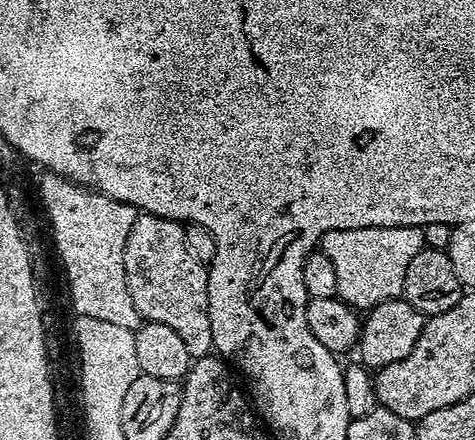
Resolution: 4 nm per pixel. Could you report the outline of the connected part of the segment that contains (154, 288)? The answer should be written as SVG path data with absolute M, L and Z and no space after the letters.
M146 213L136 214L125 241L125 281L140 320L169 325L185 341L192 360L212 354L215 342L209 321L209 271L185 249L184 224Z

